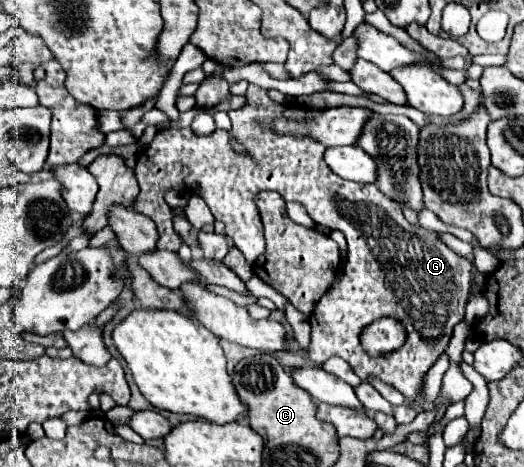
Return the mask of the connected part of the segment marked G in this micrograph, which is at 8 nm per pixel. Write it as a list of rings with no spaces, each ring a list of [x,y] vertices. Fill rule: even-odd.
[[[250,84],[246,88],[246,104],[240,110],[228,113],[232,121],[232,132],[212,132],[208,136],[196,136],[192,128],[166,128],[156,134],[152,144],[142,152],[142,156],[136,162],[134,174],[140,186],[140,194],[134,202],[134,210],[148,216],[156,228],[160,230],[160,250],[172,250],[178,252],[182,246],[180,236],[172,228],[172,210],[164,200],[164,194],[170,188],[188,188],[196,182],[200,188],[200,196],[208,204],[210,212],[216,220],[222,220],[226,224],[226,236],[230,236],[236,244],[236,248],[244,254],[244,258],[254,264],[254,260],[264,252],[264,230],[262,222],[254,204],[254,196],[260,190],[274,190],[278,192],[286,202],[300,202],[306,206],[308,214],[318,226],[340,230],[348,240],[348,262],[344,266],[340,280],[332,284],[332,288],[320,298],[316,304],[316,310],[312,312],[312,342],[308,346],[308,358],[322,366],[328,358],[338,356],[350,364],[350,368],[366,380],[368,376],[378,376],[384,382],[392,384],[396,390],[400,390],[406,398],[418,400],[418,404],[426,410],[434,408],[434,402],[426,402],[422,398],[422,386],[424,376],[430,370],[430,366],[446,352],[448,342],[452,338],[454,326],[464,318],[464,308],[470,294],[470,278],[472,278],[472,262],[464,256],[458,256],[452,252],[436,232],[430,232],[422,226],[410,226],[410,222],[404,218],[400,206],[384,196],[376,184],[358,184],[348,182],[340,176],[336,176],[328,164],[324,162],[324,144],[320,144],[314,138],[300,138],[290,134],[274,134],[272,121],[284,116],[292,119],[307,119],[311,115],[302,109],[294,109],[288,104],[278,104],[268,96],[268,90]],[[230,138],[236,138],[244,148],[248,150],[248,156],[236,154],[230,148]],[[392,316],[400,322],[404,322],[408,330],[406,344],[398,350],[368,358],[366,350],[360,344],[362,330],[376,318]]]

